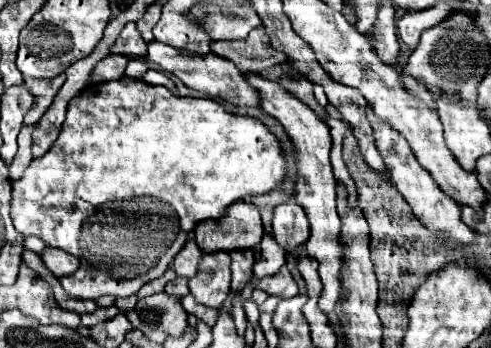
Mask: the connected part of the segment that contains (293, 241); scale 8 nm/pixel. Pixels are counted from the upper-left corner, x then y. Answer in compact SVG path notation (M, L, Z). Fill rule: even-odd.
M293 197L287 203L275 207L273 235L283 249L291 251L303 245L307 241L307 231L307 217L303 215L303 209L295 203Z

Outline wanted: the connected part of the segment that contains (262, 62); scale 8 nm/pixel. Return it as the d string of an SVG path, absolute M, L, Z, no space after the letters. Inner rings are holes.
M263 25L255 27L247 35L245 41L243 39L241 41L213 41L211 51L219 57L233 61L239 67L239 71L261 73L267 67L287 61L287 55L283 51L277 51L271 45L271 39Z

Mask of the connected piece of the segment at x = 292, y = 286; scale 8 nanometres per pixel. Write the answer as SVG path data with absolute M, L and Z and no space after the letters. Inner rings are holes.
M281 267L275 275L267 275L267 277L259 279L257 287L265 289L269 295L281 295L283 299L295 297L299 293L297 283L295 283L295 279L287 267Z

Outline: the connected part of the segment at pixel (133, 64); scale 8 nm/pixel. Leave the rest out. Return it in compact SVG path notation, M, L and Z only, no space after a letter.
M131 59L129 65L127 65L125 75L131 75L133 79L141 79L147 69L149 69L149 67L147 67L147 63L145 63L143 59Z

